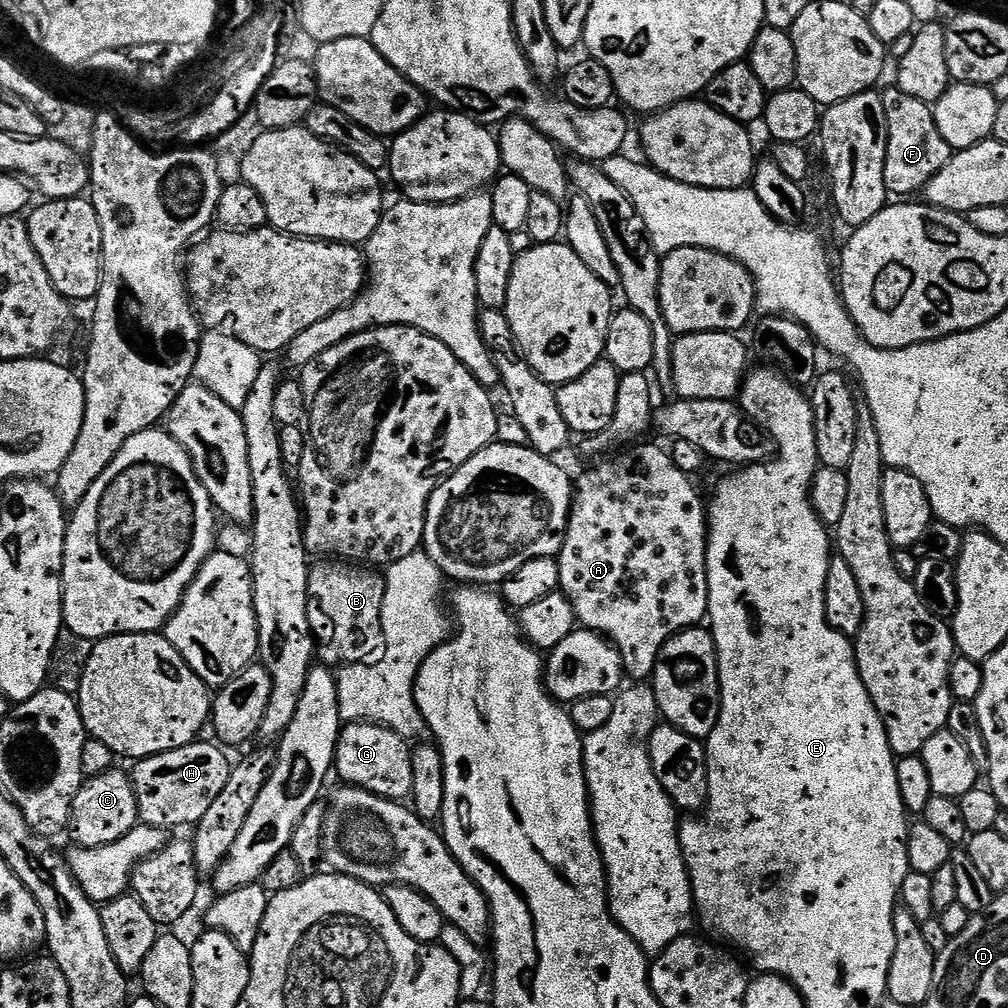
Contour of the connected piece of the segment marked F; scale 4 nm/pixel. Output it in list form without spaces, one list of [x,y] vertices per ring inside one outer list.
[[[889,86],[883,89],[884,105],[886,106],[886,126],[888,141],[886,142],[886,186],[889,193],[896,198],[912,198],[923,193],[928,184],[950,162],[954,150],[942,138],[938,131],[938,122],[934,118],[932,108],[918,98],[910,98],[910,94],[901,88]]]

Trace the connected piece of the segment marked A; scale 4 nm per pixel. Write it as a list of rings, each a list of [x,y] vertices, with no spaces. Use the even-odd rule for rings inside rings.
[[[637,443],[627,450],[617,451],[593,463],[596,465],[589,472],[575,477],[572,511],[568,513],[568,529],[558,557],[559,591],[571,602],[573,610],[576,611],[579,627],[596,632],[600,636],[607,636],[610,643],[622,654],[625,673],[636,682],[644,682],[651,677],[652,671],[656,669],[662,646],[669,638],[684,631],[685,628],[697,627],[708,614],[708,514],[705,497],[703,500],[696,493],[691,478],[672,461],[670,453],[663,452],[656,444],[642,443]]]

